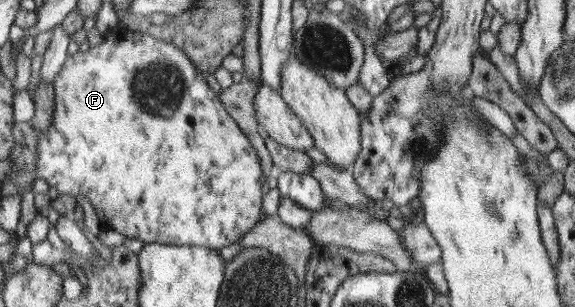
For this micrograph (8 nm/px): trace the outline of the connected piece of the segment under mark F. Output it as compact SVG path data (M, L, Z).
M131 24L113 28L101 42L96 45L91 44L88 51L81 53L81 50L78 50L77 53L68 55L52 83L56 99L53 122L47 130L39 131L35 175L37 178L45 179L48 185L55 187L60 194L67 193L77 199L87 199L103 228L117 231L129 240L139 239L145 244L161 242L221 249L239 241L257 223L261 197L263 197L261 187L265 183L265 177L255 147L239 129L235 120L225 111L217 95L209 89L205 77L199 73L200 69L195 69L185 55L176 44L161 40L156 35L141 33Z

